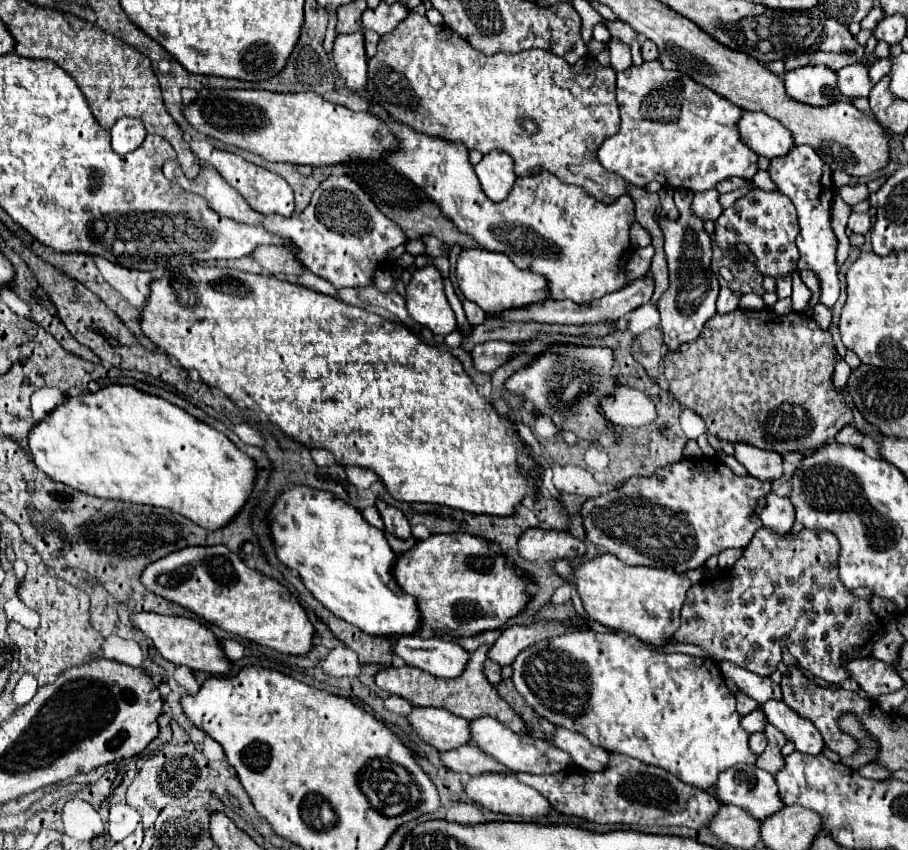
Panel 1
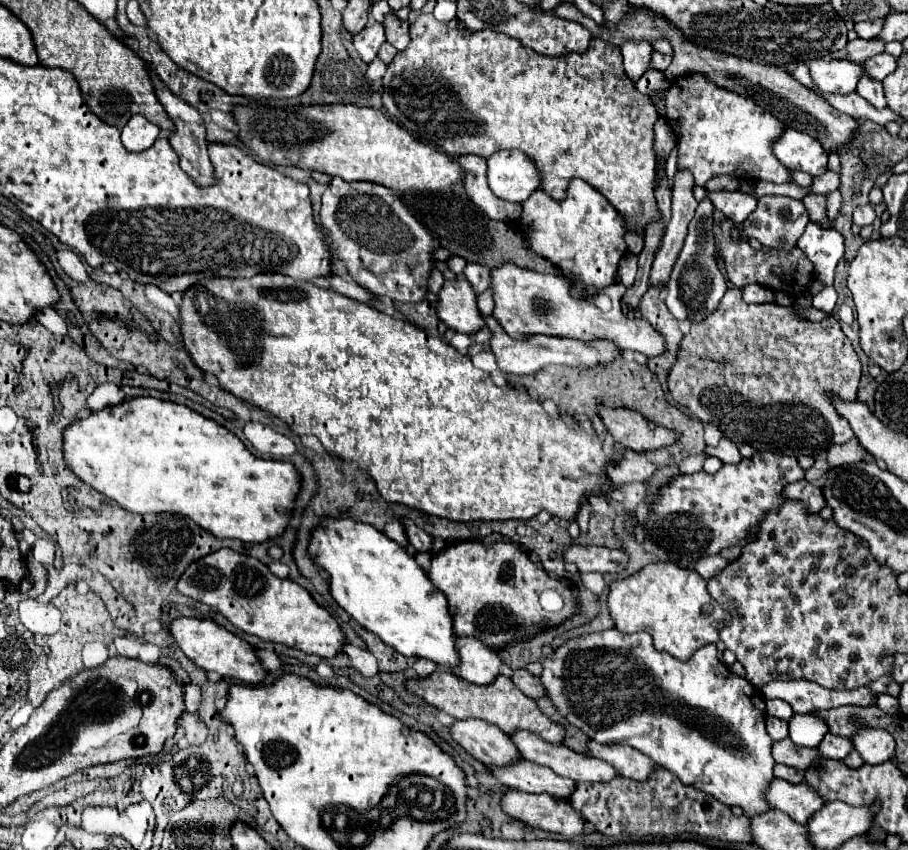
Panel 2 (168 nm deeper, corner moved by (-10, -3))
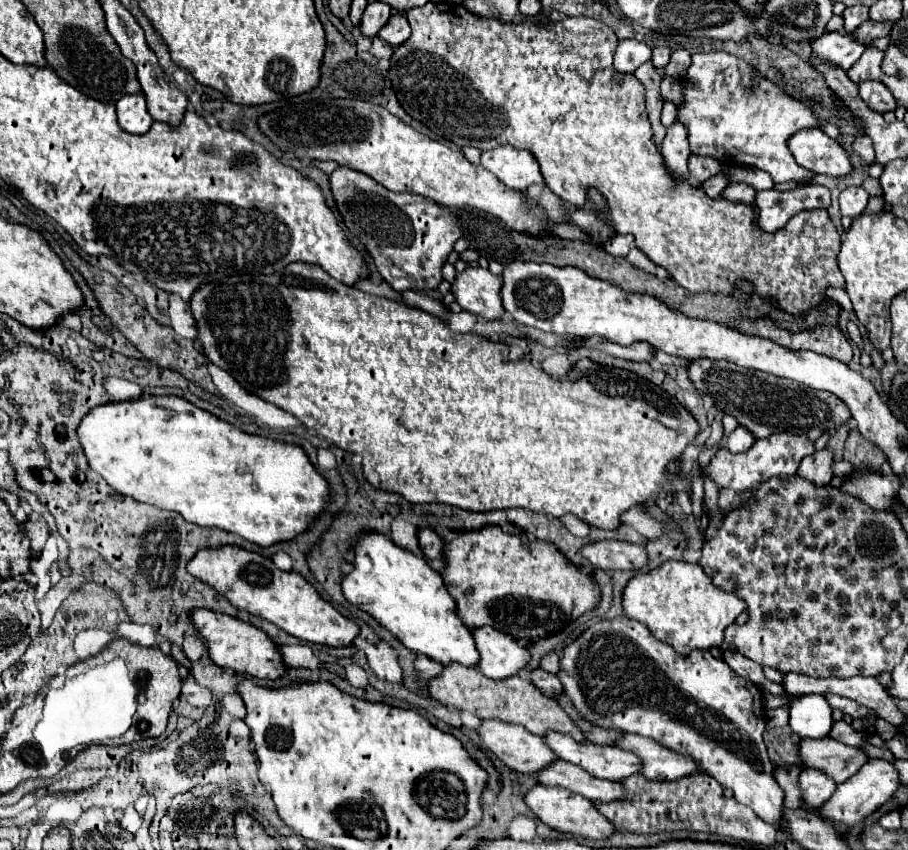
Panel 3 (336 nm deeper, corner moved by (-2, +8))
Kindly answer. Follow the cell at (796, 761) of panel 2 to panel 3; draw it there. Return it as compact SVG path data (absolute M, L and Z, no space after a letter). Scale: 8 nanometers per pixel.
M825 737L819 741L803 739L801 741L801 759L807 763L807 767L827 771L827 775L833 777L835 783L843 783L845 779L855 775L861 765L865 765L869 761L869 757L863 749L847 747L845 743L837 743L831 737Z

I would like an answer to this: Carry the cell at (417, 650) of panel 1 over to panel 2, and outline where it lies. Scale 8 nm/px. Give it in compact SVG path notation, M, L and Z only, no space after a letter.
M455 638L455 650L459 656L459 664L451 668L451 672L473 684L491 684L499 674L499 656L497 650L485 646L481 640Z

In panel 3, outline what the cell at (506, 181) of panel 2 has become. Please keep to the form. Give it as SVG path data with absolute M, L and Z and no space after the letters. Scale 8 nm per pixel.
M499 145L491 151L483 151L481 167L491 171L509 189L525 191L533 183L543 183L537 159L513 145Z

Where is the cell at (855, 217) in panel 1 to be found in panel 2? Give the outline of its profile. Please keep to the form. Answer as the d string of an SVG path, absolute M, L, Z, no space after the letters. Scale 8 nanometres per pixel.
M863 204L863 206L855 208L853 222L857 226L869 226L869 224L873 224L873 220L875 220L875 210L873 210L871 204Z

